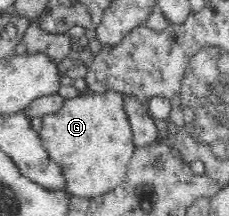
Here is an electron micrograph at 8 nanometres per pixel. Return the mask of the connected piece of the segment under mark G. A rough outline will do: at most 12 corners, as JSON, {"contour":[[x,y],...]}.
{"contour":[[124,96],[65,99],[41,118],[72,196],[111,196],[136,151]]}

